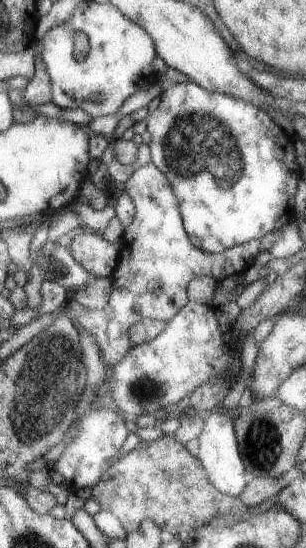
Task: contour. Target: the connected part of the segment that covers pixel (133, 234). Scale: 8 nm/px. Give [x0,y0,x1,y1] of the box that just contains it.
[74,161,264,409]

